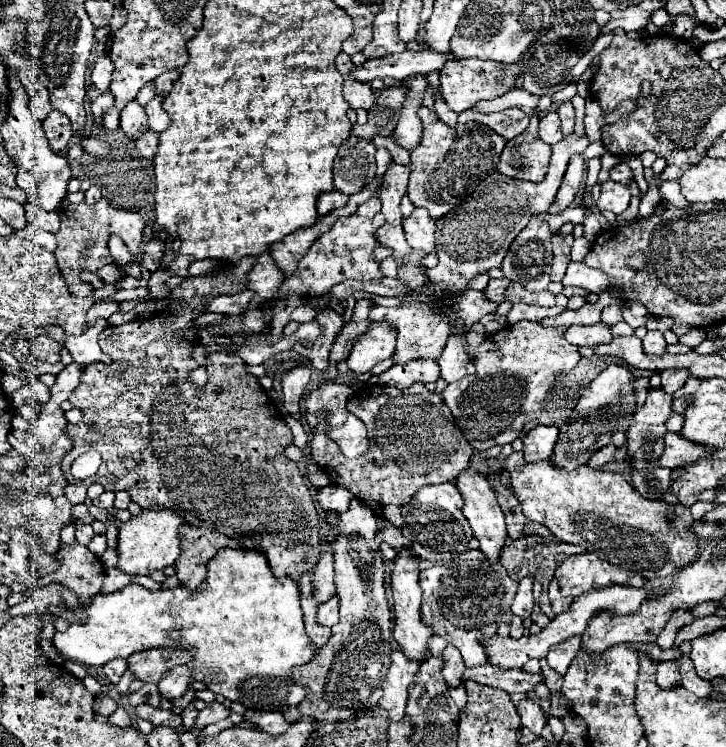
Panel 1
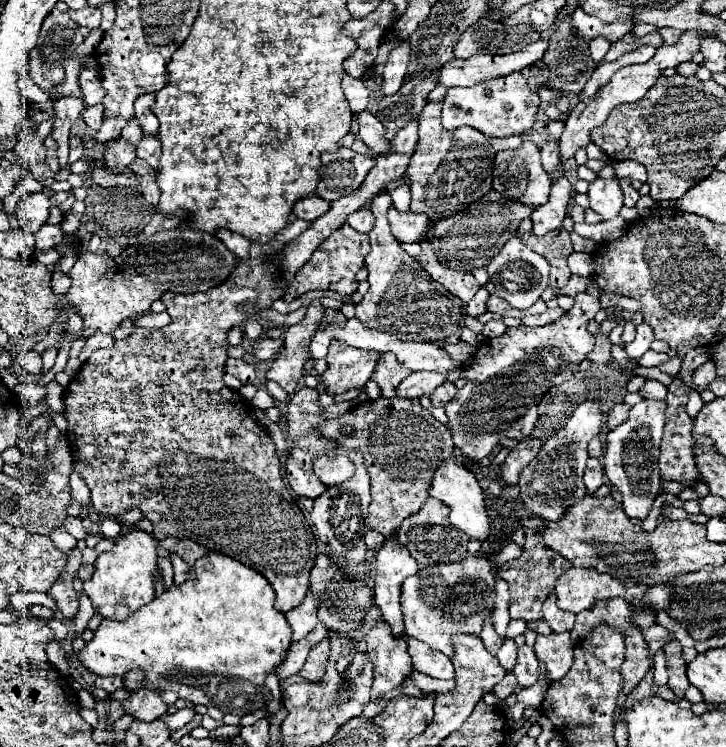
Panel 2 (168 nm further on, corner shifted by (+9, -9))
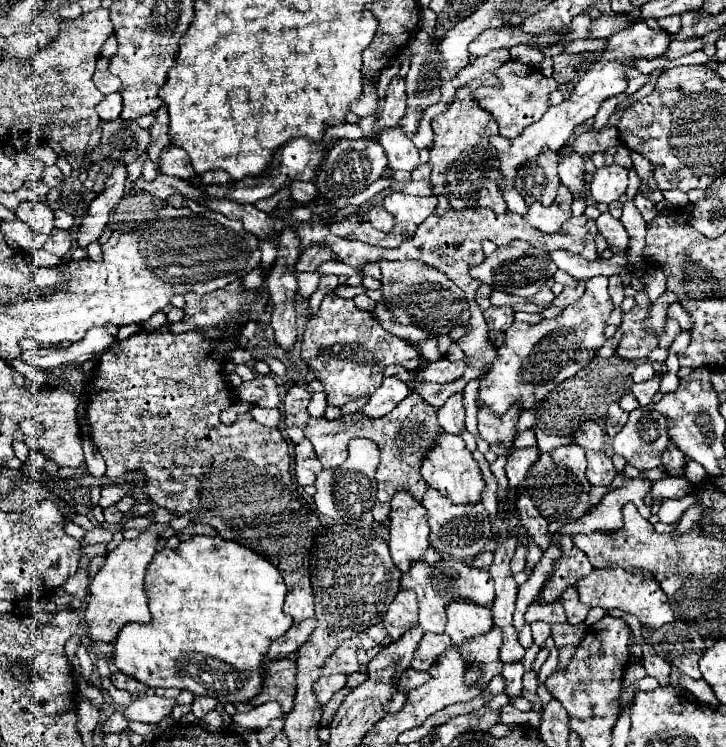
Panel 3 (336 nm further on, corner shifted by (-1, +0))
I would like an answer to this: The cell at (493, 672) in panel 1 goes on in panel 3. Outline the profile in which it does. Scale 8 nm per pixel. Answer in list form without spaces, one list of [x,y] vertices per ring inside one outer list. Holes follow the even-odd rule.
[[[408,667],[408,669],[402,673],[402,677],[400,677],[398,691],[418,687],[418,685],[422,685],[422,683],[424,683],[424,681],[428,681],[428,679],[430,679],[430,673],[428,673],[428,671],[416,671],[416,669]]]

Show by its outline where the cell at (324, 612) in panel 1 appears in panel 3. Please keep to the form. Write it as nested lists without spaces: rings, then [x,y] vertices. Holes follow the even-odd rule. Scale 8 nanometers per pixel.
[[[276,659],[270,663],[268,673],[270,673],[270,677],[264,679],[266,689],[262,689],[262,693],[258,697],[254,697],[250,703],[260,705],[266,701],[278,701],[284,711],[284,717],[286,717],[292,709],[294,695],[296,695],[296,673],[298,673],[296,661],[280,663],[280,659]]]

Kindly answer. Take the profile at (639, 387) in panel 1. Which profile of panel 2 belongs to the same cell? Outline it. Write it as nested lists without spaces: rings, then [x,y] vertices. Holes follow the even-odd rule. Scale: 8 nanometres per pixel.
[[[616,404],[610,412],[608,412],[608,420],[606,420],[606,426],[610,428],[610,430],[614,430],[616,426],[620,426],[624,420],[626,420],[626,416],[628,416],[628,410],[630,410],[630,406],[628,404]]]

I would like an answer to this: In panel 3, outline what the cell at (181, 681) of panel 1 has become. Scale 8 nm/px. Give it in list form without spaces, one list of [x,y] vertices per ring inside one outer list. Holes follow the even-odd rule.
[[[142,695],[142,697],[136,697],[124,709],[124,715],[126,715],[126,719],[154,725],[154,723],[160,723],[168,713],[172,713],[172,707],[174,707],[174,699],[170,699],[170,697]]]

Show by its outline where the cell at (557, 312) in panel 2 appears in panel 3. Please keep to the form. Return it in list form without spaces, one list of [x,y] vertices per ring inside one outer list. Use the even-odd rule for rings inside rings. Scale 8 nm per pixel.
[[[580,281],[580,283],[574,285],[574,287],[564,287],[564,293],[560,293],[560,295],[552,301],[552,305],[558,307],[558,309],[564,309],[564,307],[576,303],[576,301],[582,297],[582,293],[584,293],[584,281]]]

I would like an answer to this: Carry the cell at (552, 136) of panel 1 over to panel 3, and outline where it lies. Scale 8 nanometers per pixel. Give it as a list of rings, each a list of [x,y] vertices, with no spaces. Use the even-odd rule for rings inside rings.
[[[576,151],[558,153],[558,175],[560,181],[574,193],[586,193],[584,187],[584,161],[582,155]]]

